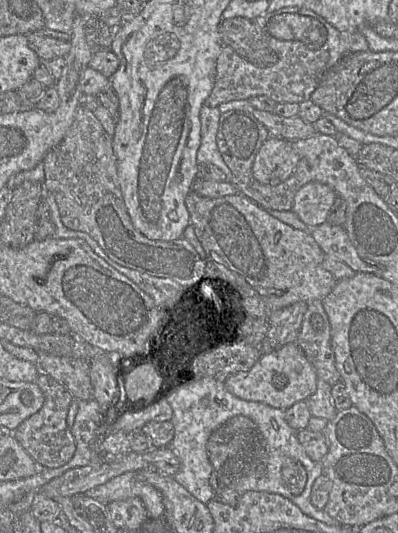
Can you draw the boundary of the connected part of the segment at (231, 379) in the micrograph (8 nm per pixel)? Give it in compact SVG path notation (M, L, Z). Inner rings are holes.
M295 342L276 350L265 350L250 370L230 375L225 379L224 385L230 393L240 399L262 402L286 410L315 393L317 381L318 376L313 365Z

